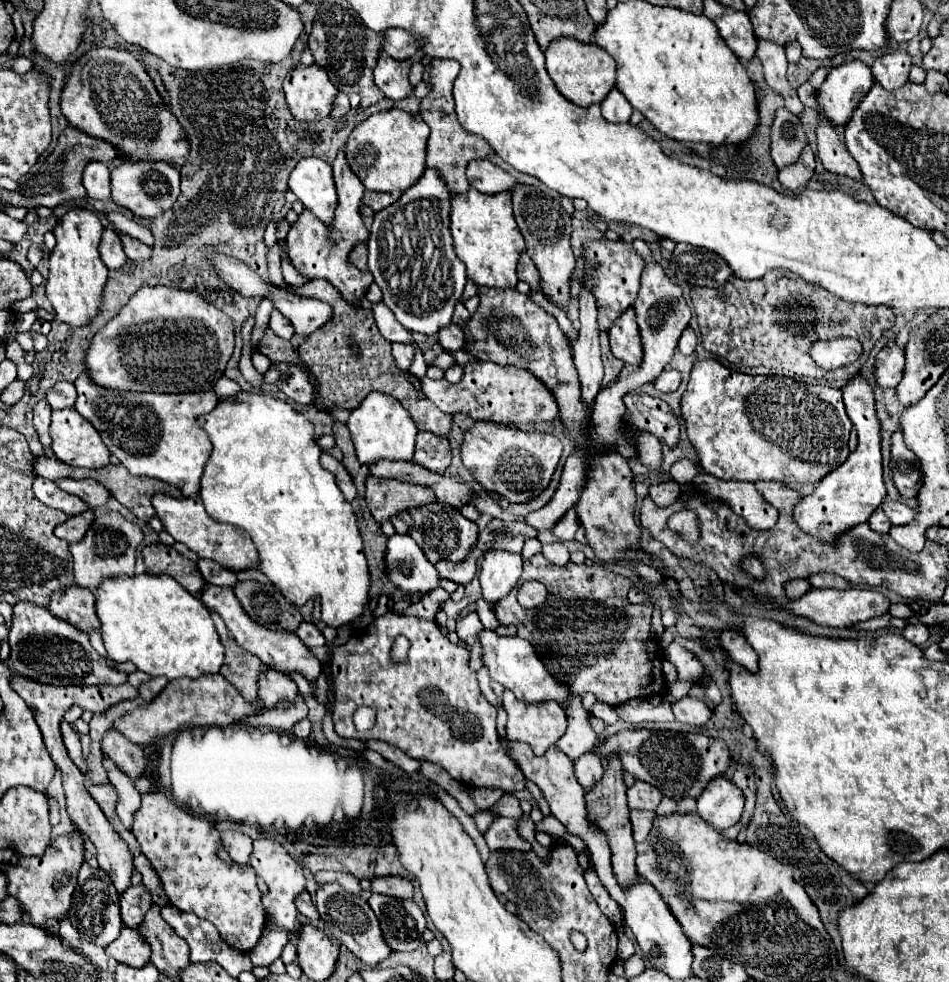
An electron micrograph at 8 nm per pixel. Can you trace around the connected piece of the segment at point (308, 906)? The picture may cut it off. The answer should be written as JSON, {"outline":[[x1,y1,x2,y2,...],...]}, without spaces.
{"outline":[[303,891,303,893,297,895,295,905,297,905,297,911,299,911,301,915,309,917,311,921,317,921,317,919,319,919,319,913,317,913,317,909,315,909,315,905,313,905,313,901,311,901,311,895,309,895,307,891]]}

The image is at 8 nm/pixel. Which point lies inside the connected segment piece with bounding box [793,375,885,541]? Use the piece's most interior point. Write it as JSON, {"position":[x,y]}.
{"position":[847,496]}

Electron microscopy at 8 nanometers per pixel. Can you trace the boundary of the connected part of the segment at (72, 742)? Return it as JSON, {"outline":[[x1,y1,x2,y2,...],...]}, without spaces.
{"outline":[[63,721,63,723,61,723,61,733,63,733,63,741,65,741,65,747,67,747,67,751,69,751,71,759,73,759,73,763,79,767,79,771,87,773,89,769,87,769,85,757,83,757,83,753,81,753,81,741,79,741,77,731,75,731,69,723]]}

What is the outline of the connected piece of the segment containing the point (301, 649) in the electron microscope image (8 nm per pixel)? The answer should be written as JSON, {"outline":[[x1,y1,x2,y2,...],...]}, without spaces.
{"outline":[[207,584,201,593,201,601,208,607,210,611,217,611,221,615,227,629,231,631,233,639,247,649,249,653,257,655,263,663,267,663,267,667,281,671,281,673,291,673,291,671,299,671,303,673,309,681,315,681,321,673,321,663,315,659,315,655,301,643,301,639,295,633,287,633,287,631,271,631,261,627,259,623,255,623,245,611,243,605,239,603,239,599,235,597,231,587,219,587]]}

